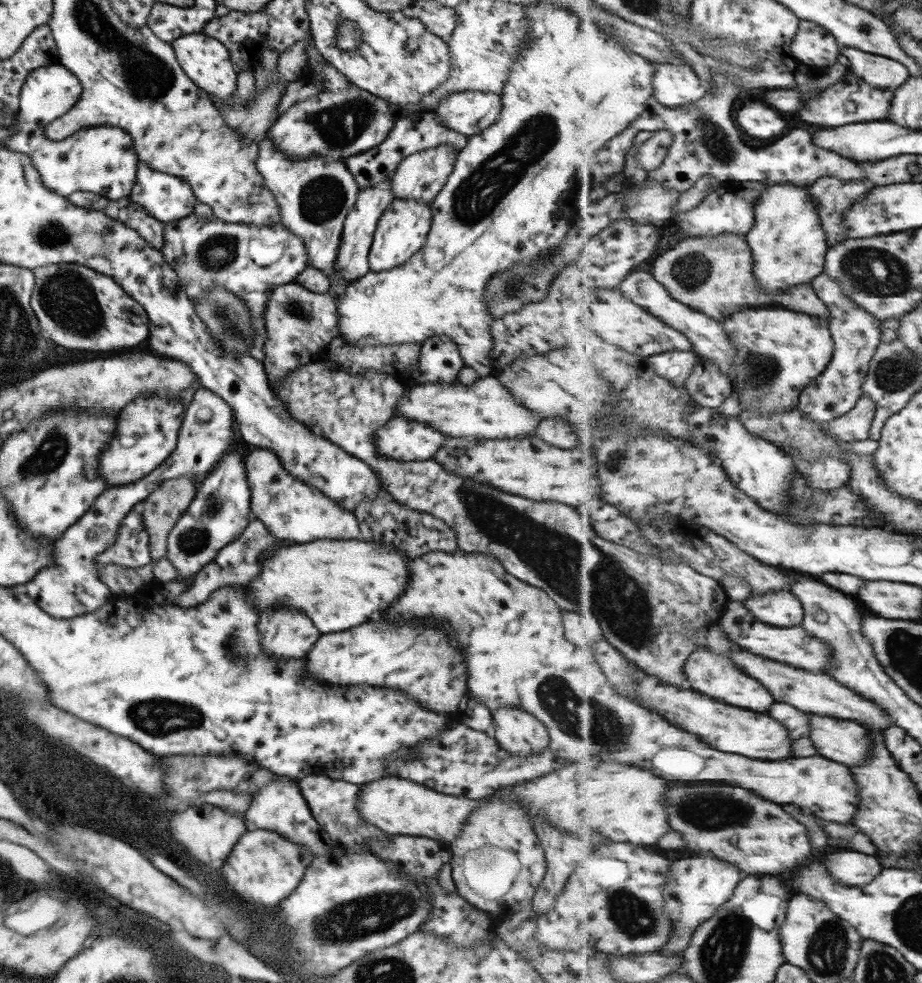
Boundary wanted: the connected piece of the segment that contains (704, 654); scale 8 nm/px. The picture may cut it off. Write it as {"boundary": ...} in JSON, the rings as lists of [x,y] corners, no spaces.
{"boundary":[[[697,648],[692,656],[688,657],[686,672],[688,672],[688,683],[691,689],[725,704],[754,710],[758,713],[767,713],[777,703],[769,689],[765,688],[756,678],[747,675],[744,671],[737,670],[732,659],[729,660],[724,654],[717,654],[709,648]]]}

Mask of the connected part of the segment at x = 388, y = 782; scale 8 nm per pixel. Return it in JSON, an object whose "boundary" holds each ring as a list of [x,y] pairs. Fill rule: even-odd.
{"boundary":[[[380,778],[360,786],[358,814],[375,828],[387,834],[405,834],[405,836],[425,836],[433,840],[451,842],[461,826],[465,824],[467,814],[479,804],[479,800],[435,794],[433,790],[419,786],[415,782],[397,780],[397,778]]]}

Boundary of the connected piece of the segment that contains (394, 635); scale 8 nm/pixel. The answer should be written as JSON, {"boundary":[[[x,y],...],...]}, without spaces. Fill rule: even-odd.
{"boundary":[[[369,616],[369,622],[361,624],[361,626],[355,626],[355,628],[349,628],[345,632],[337,632],[337,634],[323,634],[317,637],[317,640],[312,644],[312,647],[308,650],[308,653],[304,656],[304,669],[307,671],[307,675],[312,680],[320,682],[320,684],[328,684],[328,686],[384,686],[385,688],[390,688],[391,690],[400,690],[405,694],[408,694],[421,708],[425,710],[432,710],[433,712],[443,712],[444,714],[454,714],[456,708],[460,704],[460,700],[464,697],[466,693],[465,679],[467,675],[466,668],[462,663],[462,652],[458,650],[458,644],[452,640],[452,638],[445,638],[443,630],[439,626],[435,628],[427,628],[425,624],[409,624],[409,626],[401,626],[401,632],[399,632],[399,626],[391,626],[383,620],[371,620],[373,616]]]}

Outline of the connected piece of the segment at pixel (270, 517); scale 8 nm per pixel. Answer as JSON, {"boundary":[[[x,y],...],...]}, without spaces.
{"boundary":[[[256,449],[247,454],[244,459],[246,483],[250,492],[250,509],[265,529],[267,529],[280,542],[311,542],[315,539],[349,540],[357,538],[357,520],[353,512],[347,512],[333,499],[327,498],[320,490],[294,478],[284,469],[282,462],[269,450]]]}

